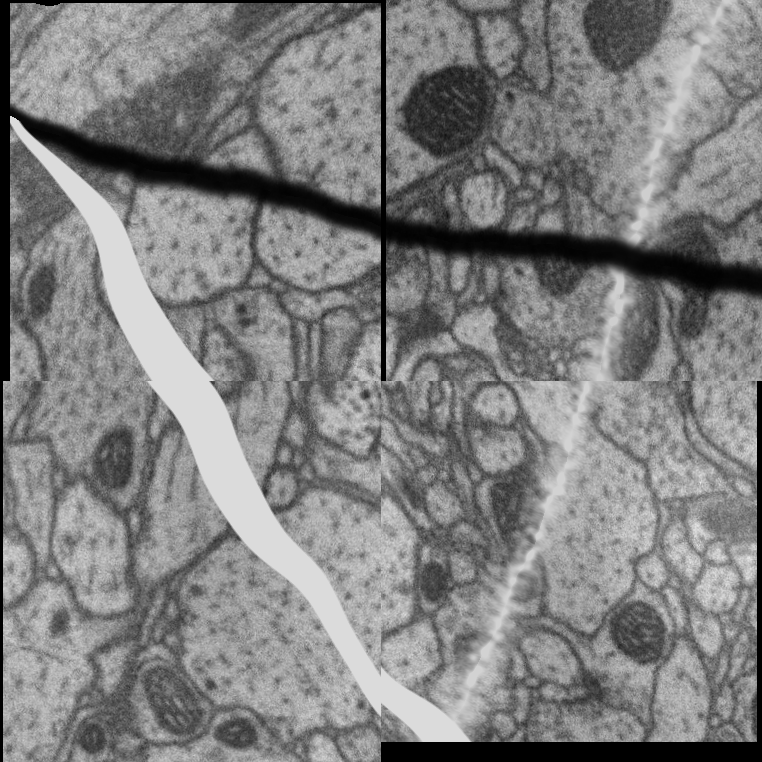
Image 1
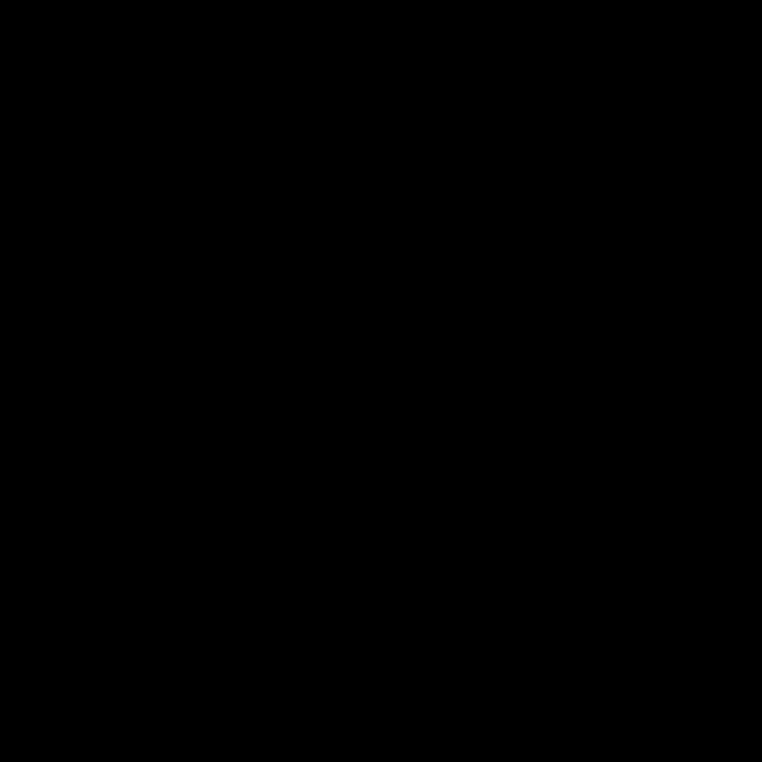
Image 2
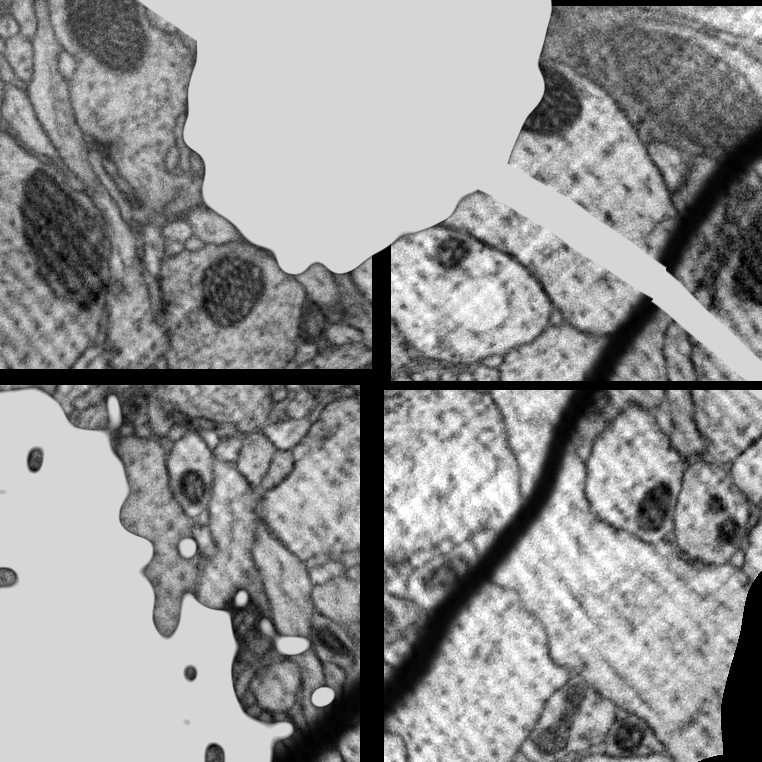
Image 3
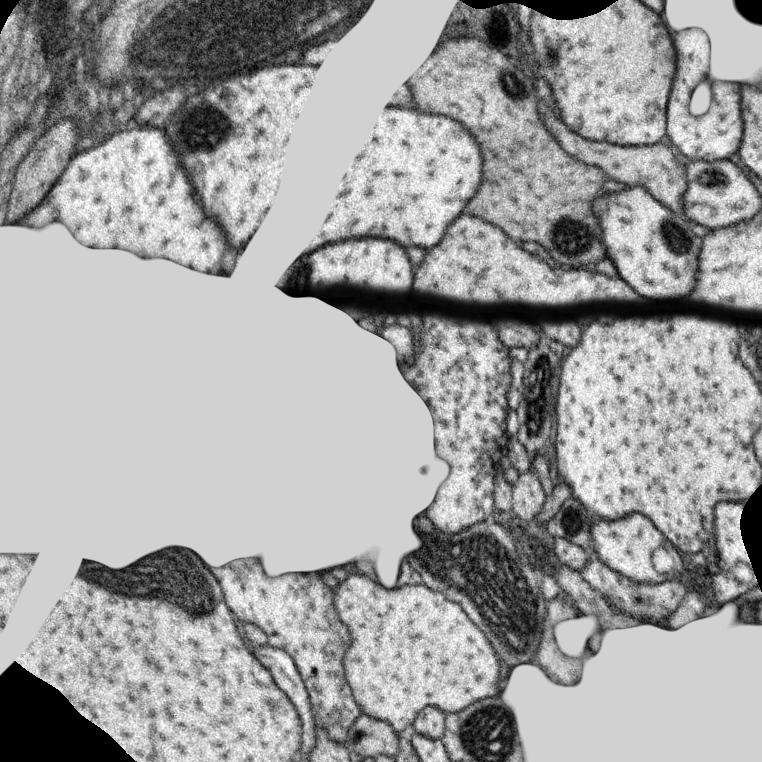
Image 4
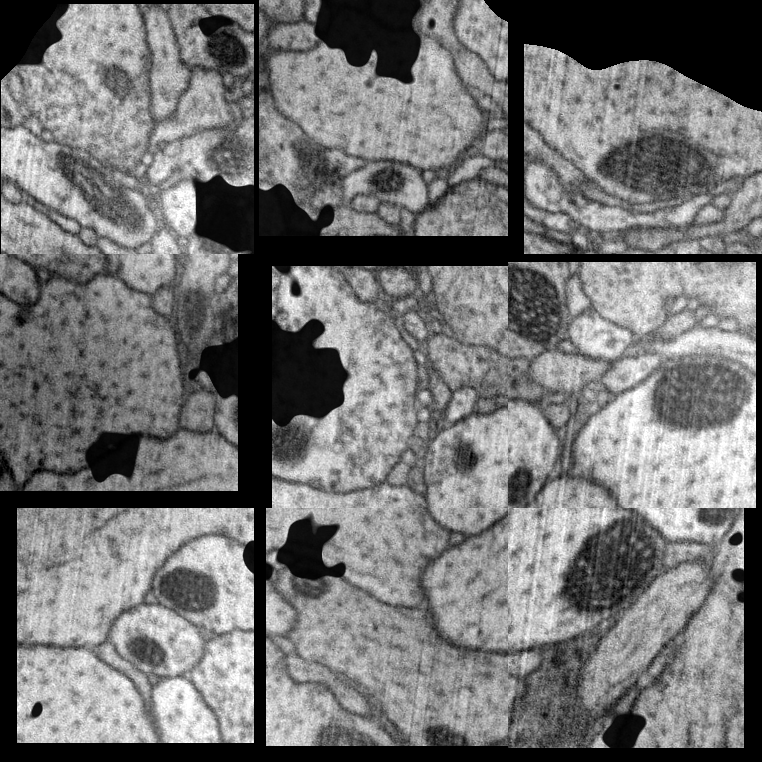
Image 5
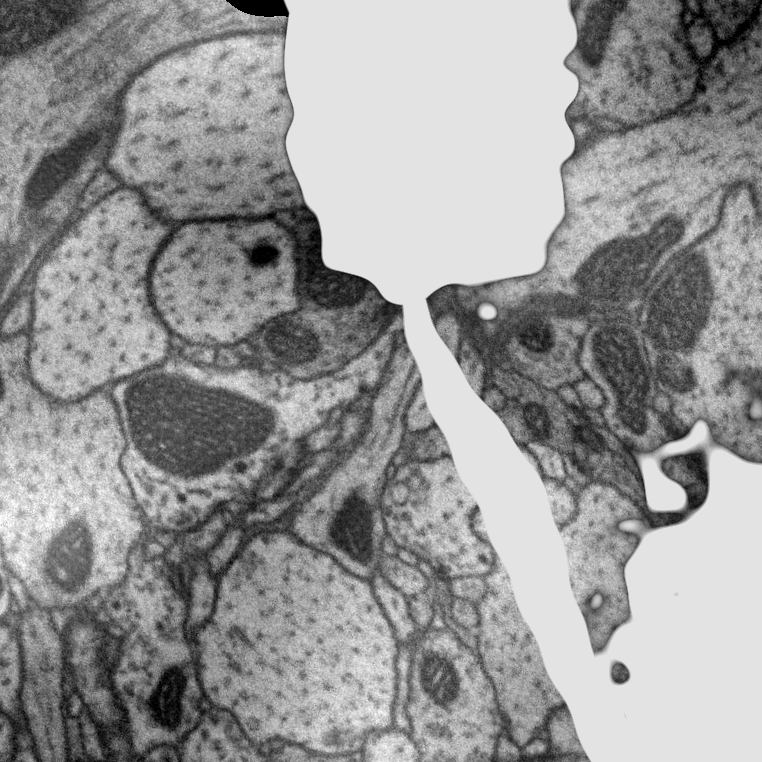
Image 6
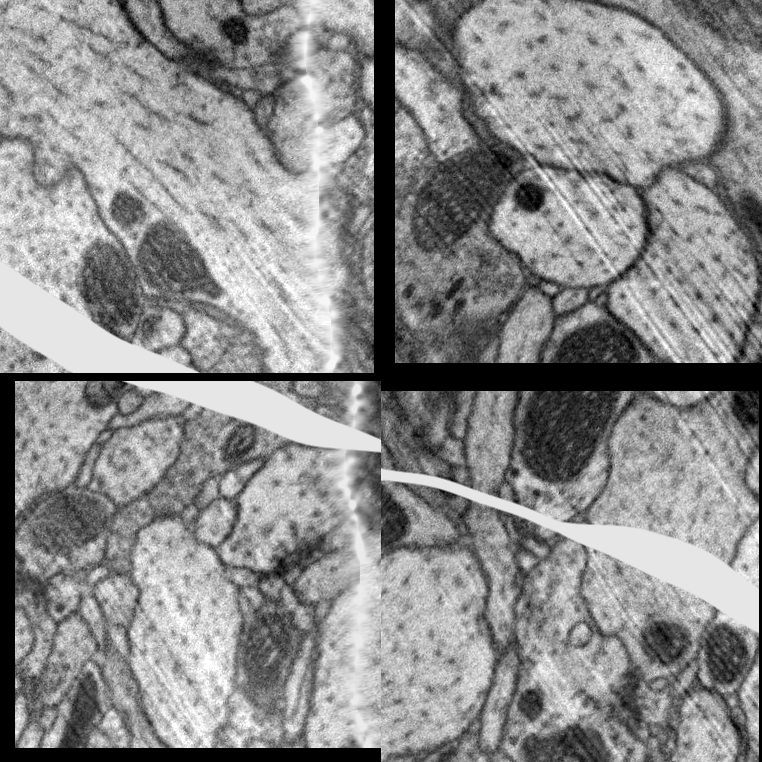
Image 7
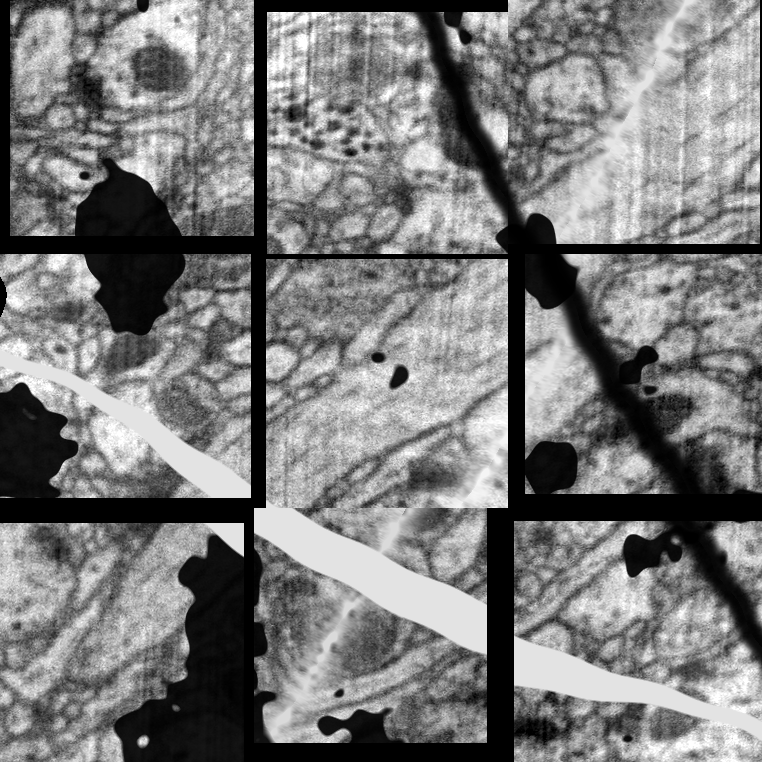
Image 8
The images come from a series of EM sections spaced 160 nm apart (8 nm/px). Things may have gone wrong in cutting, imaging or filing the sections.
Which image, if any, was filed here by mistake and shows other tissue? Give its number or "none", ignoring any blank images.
8

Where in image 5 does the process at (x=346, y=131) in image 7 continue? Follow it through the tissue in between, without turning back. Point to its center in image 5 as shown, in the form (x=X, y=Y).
(x=589, y=333)

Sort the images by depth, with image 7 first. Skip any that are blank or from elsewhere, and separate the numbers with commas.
7, 6, 1, 4, 3, 5

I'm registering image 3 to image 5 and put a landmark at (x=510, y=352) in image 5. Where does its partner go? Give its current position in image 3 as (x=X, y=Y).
(x=287, y=286)

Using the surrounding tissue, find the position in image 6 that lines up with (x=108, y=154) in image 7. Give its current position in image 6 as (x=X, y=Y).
(x=693, y=195)

